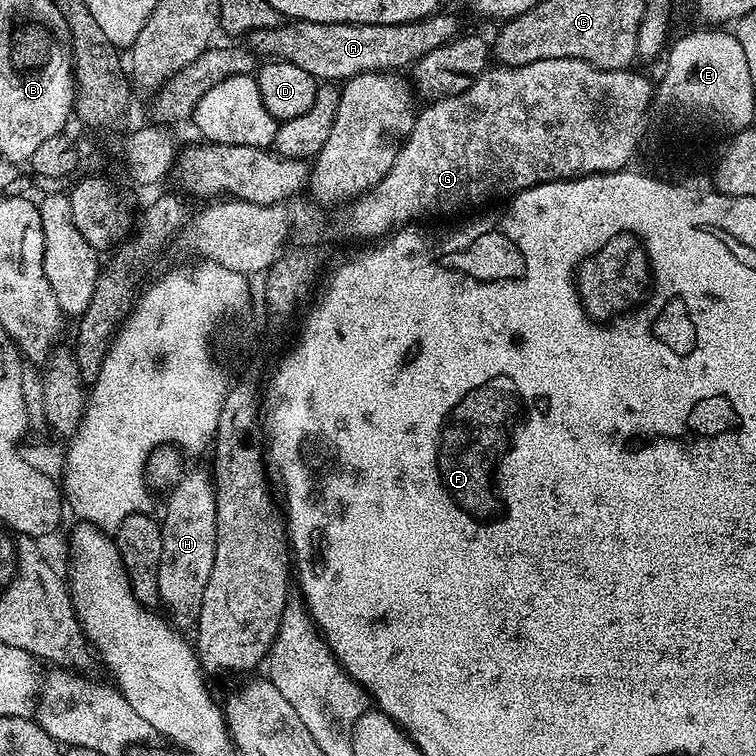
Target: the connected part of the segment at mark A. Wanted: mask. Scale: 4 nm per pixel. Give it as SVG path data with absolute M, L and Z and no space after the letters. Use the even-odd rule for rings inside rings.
M441 10L409 24L327 24L293 20L276 28L249 32L247 47L260 58L285 60L306 70L318 82L343 82L367 72L396 72L411 69L430 50L451 44L461 35L460 20Z

